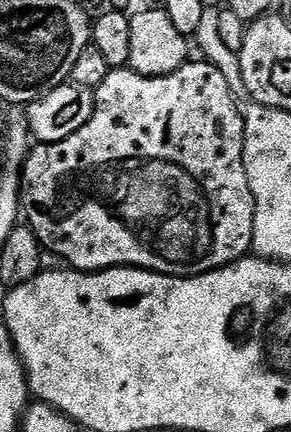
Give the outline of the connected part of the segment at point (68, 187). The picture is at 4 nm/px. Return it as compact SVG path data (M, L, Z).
M188 61L176 73L164 77L144 77L129 69L112 69L94 91L92 117L72 137L55 143L31 146L20 172L20 211L36 233L43 248L63 259L63 264L80 271L107 271L110 267L141 267L160 275L203 275L216 267L236 263L251 250L254 242L254 198L244 169L244 121L239 100L228 89L220 69L205 61Z

